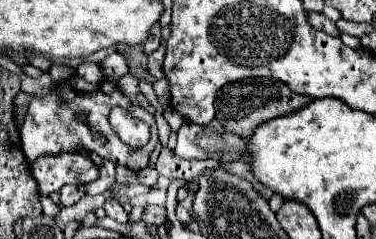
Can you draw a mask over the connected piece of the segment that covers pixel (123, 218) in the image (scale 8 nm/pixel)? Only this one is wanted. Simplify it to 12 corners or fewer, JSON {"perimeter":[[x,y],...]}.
{"perimeter":[[115,198],[103,204],[109,218],[127,222],[127,212]]}

